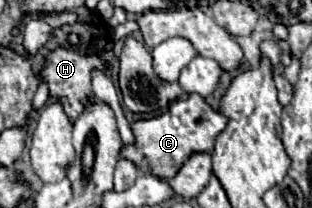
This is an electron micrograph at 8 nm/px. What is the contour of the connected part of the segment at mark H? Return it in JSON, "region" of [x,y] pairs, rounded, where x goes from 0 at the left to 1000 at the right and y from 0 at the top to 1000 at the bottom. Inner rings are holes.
{"region":[[[221,163],[215,202],[228,212],[228,231],[202,231],[183,221],[176,240],[163,240],[144,269],[138,327],[125,346],[125,375],[151,394],[157,413],[157,462],[189,481],[189,500],[202,500],[202,529],[215,538],[221,577],[240,587],[253,538],[266,538],[266,519],[279,510],[279,490],[298,462],[298,423],[292,423],[292,356],[304,337],[343,337],[343,298],[324,288],[317,269],[266,269],[253,250],[253,173],[247,163]]]}

